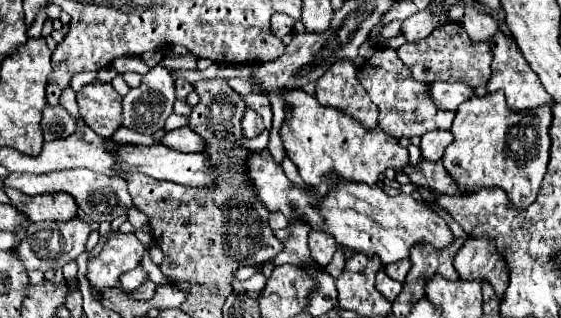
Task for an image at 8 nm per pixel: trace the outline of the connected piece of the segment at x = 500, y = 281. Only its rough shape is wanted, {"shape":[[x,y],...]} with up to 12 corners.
{"shape":[[469,237],[455,255],[461,279],[489,281],[499,299],[507,263],[489,239]]}

